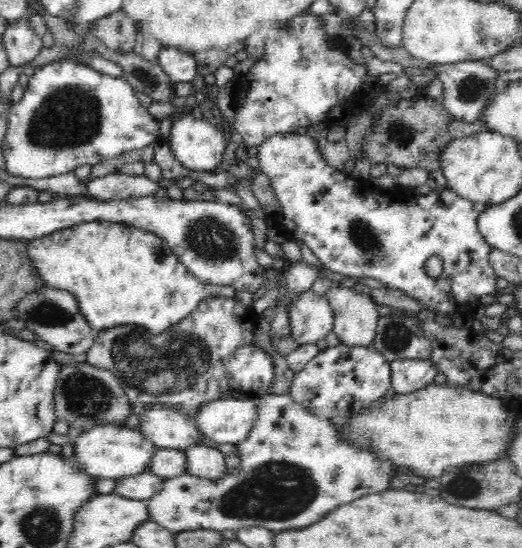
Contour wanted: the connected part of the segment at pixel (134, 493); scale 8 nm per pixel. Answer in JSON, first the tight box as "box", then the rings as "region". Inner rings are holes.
{"box":[114,472,165,499],"region":[[[143,472],[129,477],[118,478],[114,492],[127,499],[145,499],[153,497],[162,490],[165,478],[153,475],[151,472]]]}

